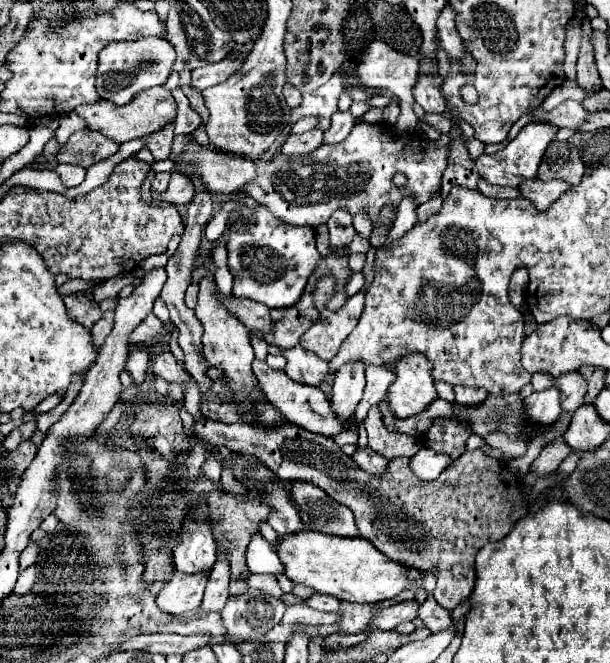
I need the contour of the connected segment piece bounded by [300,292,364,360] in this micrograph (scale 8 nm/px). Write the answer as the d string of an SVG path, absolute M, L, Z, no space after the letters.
M364 292L348 298L348 302L336 310L322 310L316 324L304 334L300 346L304 350L316 352L324 360L332 360L344 338L356 328L356 322L364 308Z

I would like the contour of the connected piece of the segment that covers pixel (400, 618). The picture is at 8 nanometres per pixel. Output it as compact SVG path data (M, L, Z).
M404 600L392 606L386 606L376 618L372 618L372 626L378 630L394 630L398 624L414 620L418 616L420 602L418 600Z

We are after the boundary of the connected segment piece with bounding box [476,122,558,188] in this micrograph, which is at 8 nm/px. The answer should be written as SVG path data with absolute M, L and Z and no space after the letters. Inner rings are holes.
M530 122L526 124L518 136L514 140L510 140L502 150L498 150L496 154L480 154L476 158L476 170L478 174L490 182L490 184L498 184L498 186L512 186L516 188L522 180L528 180L532 176L536 176L538 164L542 160L542 154L546 150L546 146L550 144L550 140L554 138L558 128L554 128L552 124L544 124L544 122Z

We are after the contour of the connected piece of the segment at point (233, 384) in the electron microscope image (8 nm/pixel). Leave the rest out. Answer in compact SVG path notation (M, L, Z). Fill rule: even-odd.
M212 274L204 276L200 282L198 282L198 304L194 308L196 312L196 318L202 322L204 326L204 336L202 336L202 344L204 344L204 356L208 360L210 366L216 366L216 368L222 368L224 370L224 378L228 380L230 384L230 390L234 390L234 396L236 396L236 402L240 406L244 406L244 410L250 410L250 402L256 400L256 414L260 414L260 420L268 426L272 424L278 424L280 420L280 414L276 414L276 408L270 406L268 402L264 402L264 394L260 392L258 388L258 382L252 374L252 360L254 360L254 352L252 352L252 346L250 346L250 330L238 320L234 318L234 314L230 314L222 300L216 296L216 280Z

